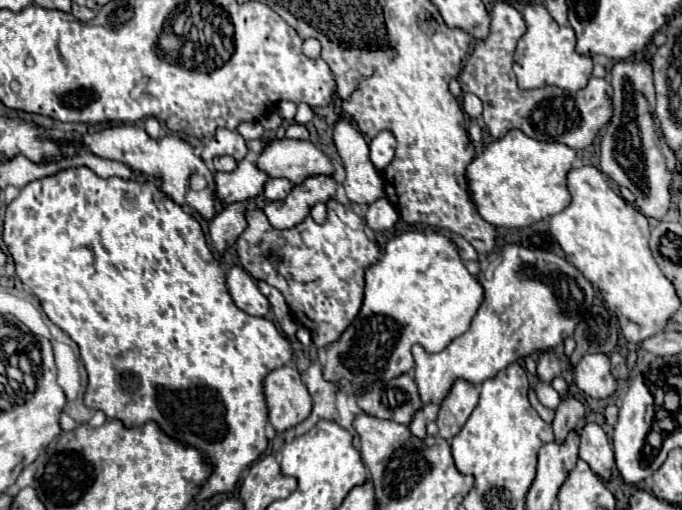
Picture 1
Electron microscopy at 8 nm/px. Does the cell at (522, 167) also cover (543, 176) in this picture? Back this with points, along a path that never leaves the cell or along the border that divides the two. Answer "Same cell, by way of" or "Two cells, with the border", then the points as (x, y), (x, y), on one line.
Same cell, by way of (528, 177)

